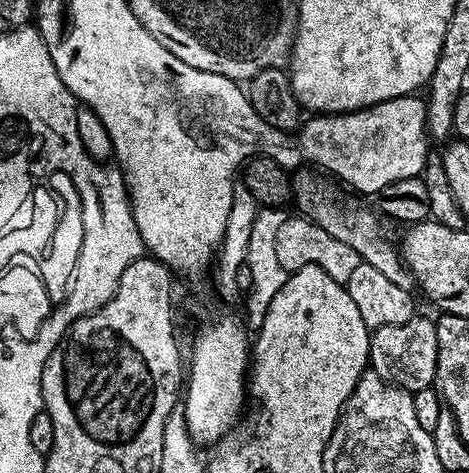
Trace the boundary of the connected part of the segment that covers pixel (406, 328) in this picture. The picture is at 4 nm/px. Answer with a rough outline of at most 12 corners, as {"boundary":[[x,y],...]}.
{"boundary":[[435,320],[373,328],[369,366],[416,392],[435,382]]}

